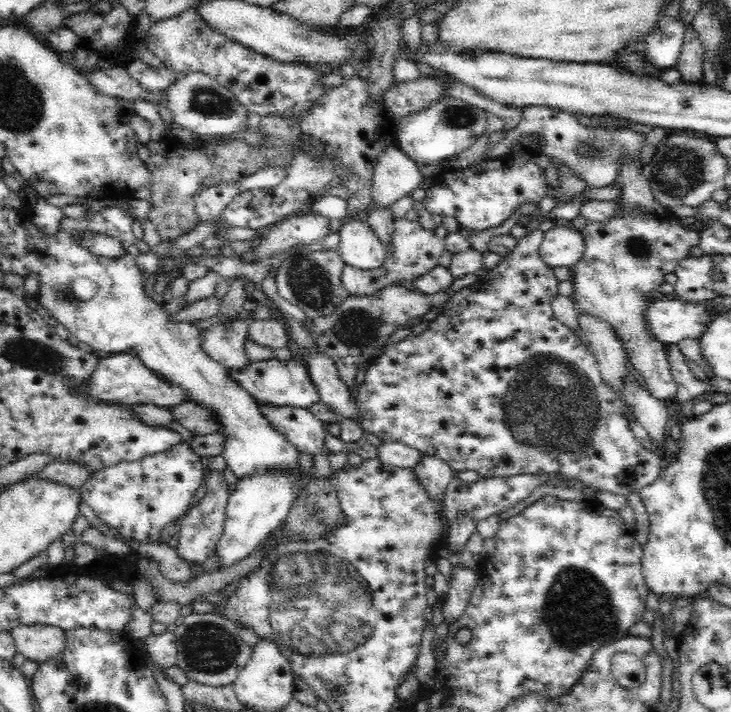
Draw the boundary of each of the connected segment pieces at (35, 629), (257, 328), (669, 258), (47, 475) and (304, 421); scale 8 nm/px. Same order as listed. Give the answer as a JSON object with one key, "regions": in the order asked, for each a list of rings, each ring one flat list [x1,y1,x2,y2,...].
{"regions":[[[18,626,10,630,10,633,18,652,34,662,42,663,52,658,60,658,60,654,64,652,66,631,58,627]],[[273,313,267,319,253,320,247,336,275,350,288,344,288,330,284,318]],[[638,158,634,162,624,164,620,170,618,182,624,184,624,200,620,200,622,202,620,216,614,218,610,224,586,224,586,230,582,232,585,244,584,256,576,262,574,270,570,270,572,292,569,299,573,302,578,322,580,314,586,314,599,318,611,326,616,338,622,342,631,368,651,396,661,400,662,403,669,403,677,394,677,383,666,355,667,344,656,340,656,337,652,337,652,333,648,333,648,325,644,324,644,314,652,303,664,298,665,294,660,291,660,286,665,283,666,274,674,272,678,264,687,257,688,248,698,244,699,232,684,232,674,212,655,201,648,177,646,173,642,175,644,169,638,169,639,166]],[[50,462,40,470,34,472,31,478,47,479,48,482,60,482,64,486,71,487,72,490,81,490,81,486,90,478,88,470,74,463]],[[258,405,268,423,286,438,300,454,308,454,312,459,317,455,329,457,330,448,326,445,326,424,313,416,308,409,289,406]]]}

